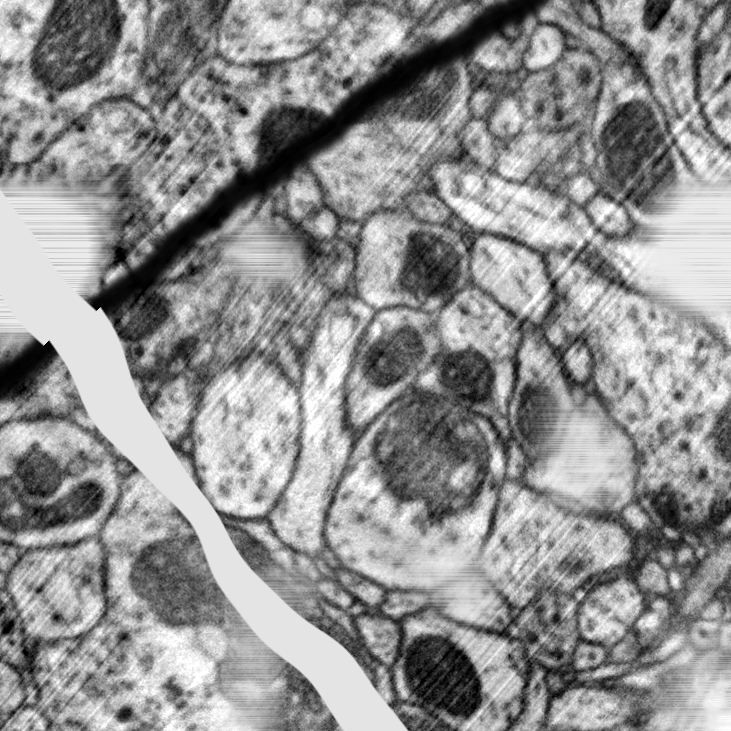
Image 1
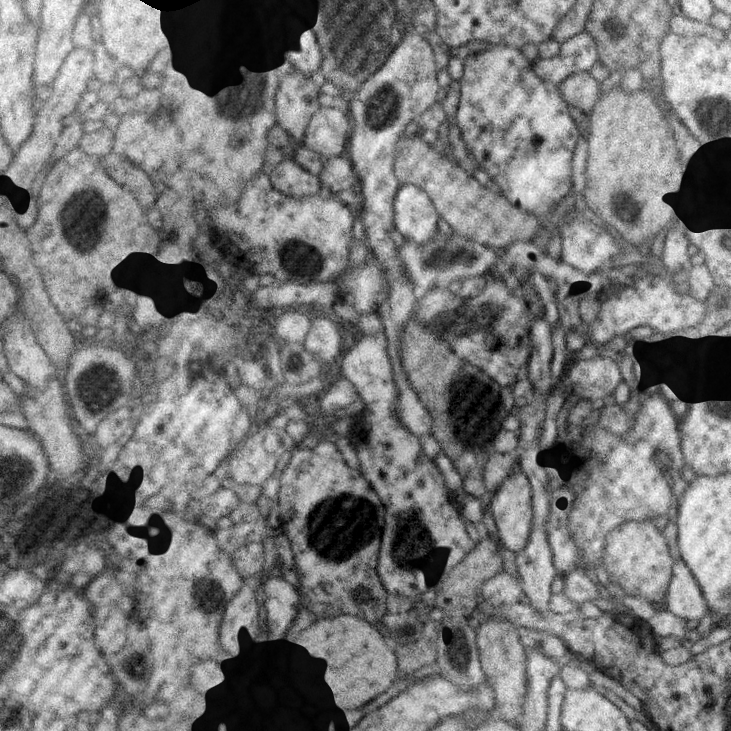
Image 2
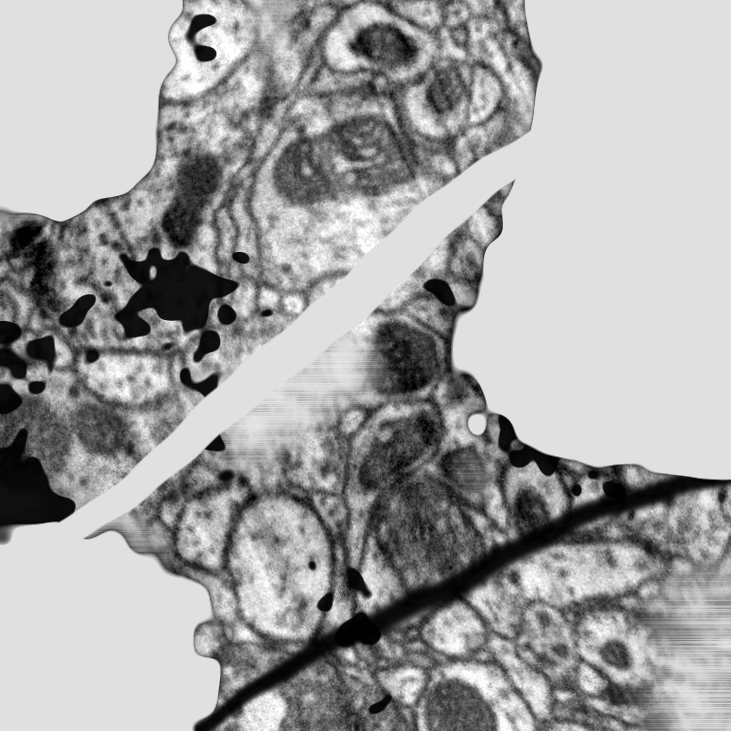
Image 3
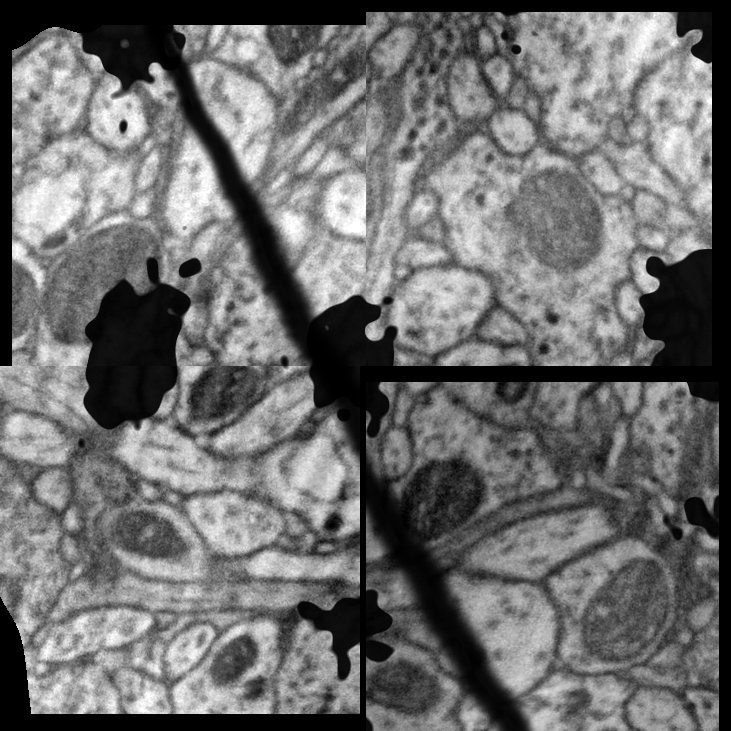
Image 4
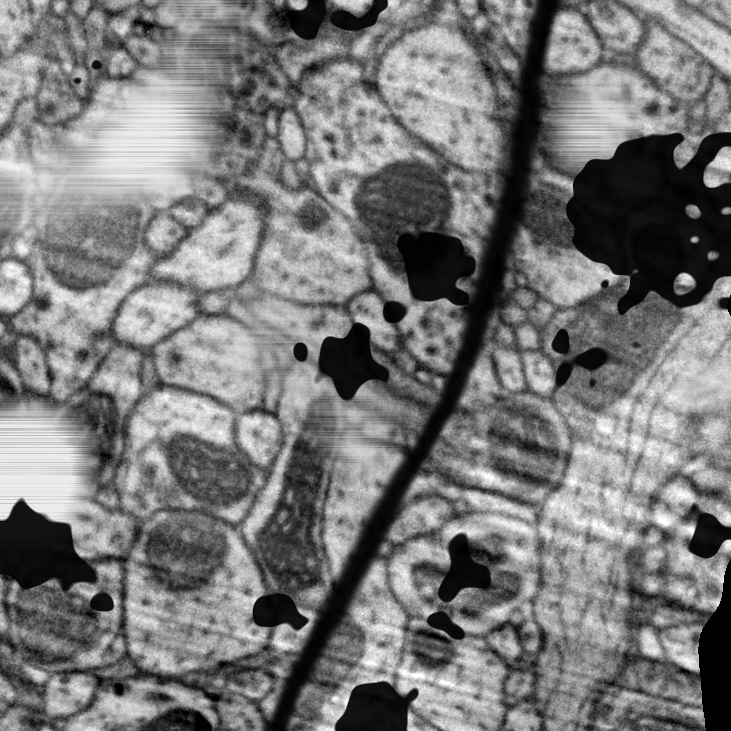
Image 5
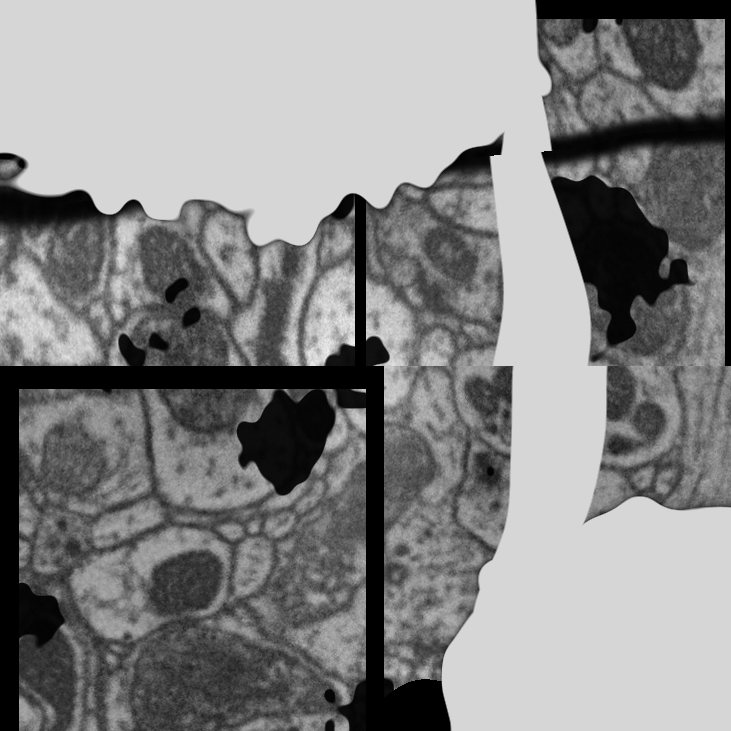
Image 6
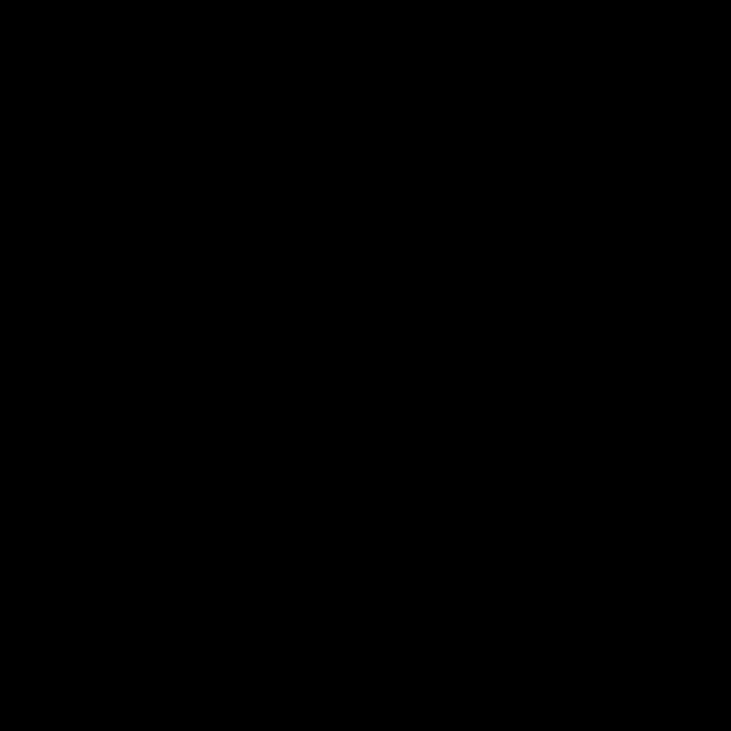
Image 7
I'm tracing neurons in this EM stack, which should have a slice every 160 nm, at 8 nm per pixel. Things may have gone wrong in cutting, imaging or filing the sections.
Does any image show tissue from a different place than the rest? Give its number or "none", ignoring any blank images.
2

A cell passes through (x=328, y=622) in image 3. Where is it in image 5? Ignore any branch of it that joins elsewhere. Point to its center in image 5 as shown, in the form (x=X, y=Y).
(x=283, y=528)

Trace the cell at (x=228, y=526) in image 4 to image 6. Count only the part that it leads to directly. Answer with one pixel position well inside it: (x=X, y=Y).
(x=432, y=353)

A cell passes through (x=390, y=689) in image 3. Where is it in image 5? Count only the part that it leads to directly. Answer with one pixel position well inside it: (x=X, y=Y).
(x=241, y=726)

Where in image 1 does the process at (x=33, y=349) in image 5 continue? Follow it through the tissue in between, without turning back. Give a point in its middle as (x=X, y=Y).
(x=577, y=361)

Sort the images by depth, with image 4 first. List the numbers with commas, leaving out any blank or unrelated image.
4, 5, 6, 1, 3

